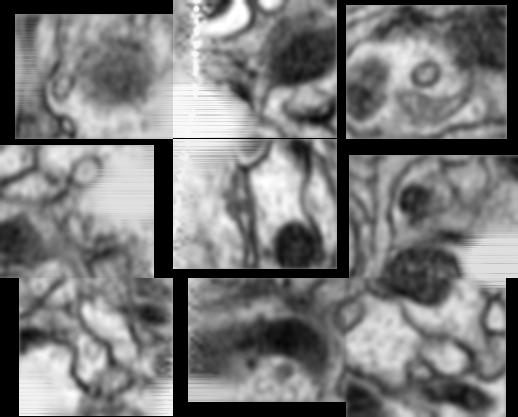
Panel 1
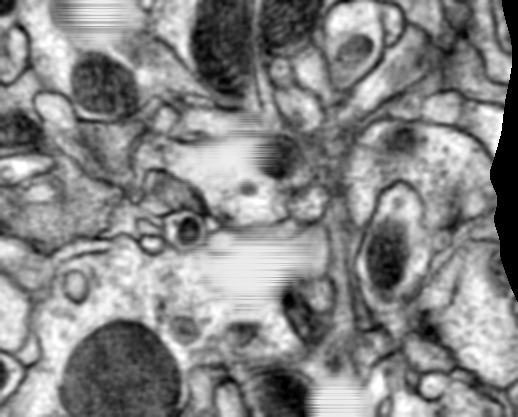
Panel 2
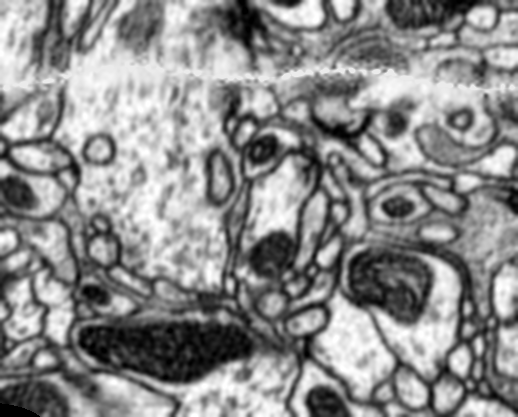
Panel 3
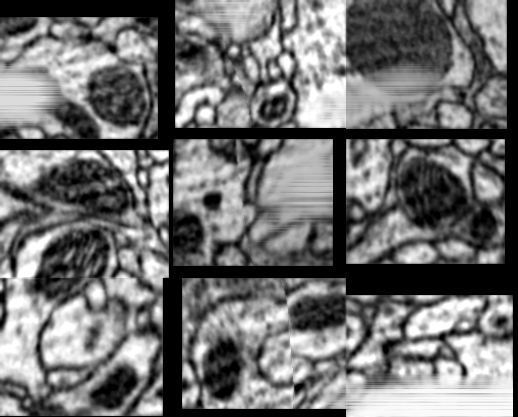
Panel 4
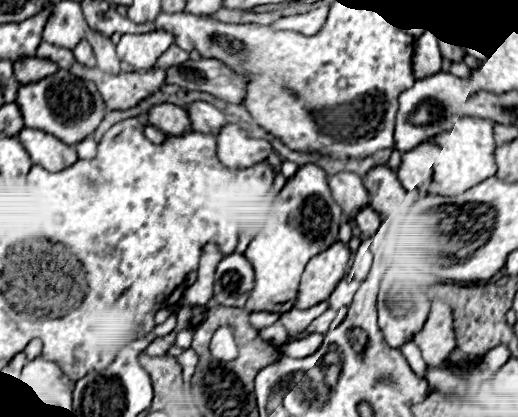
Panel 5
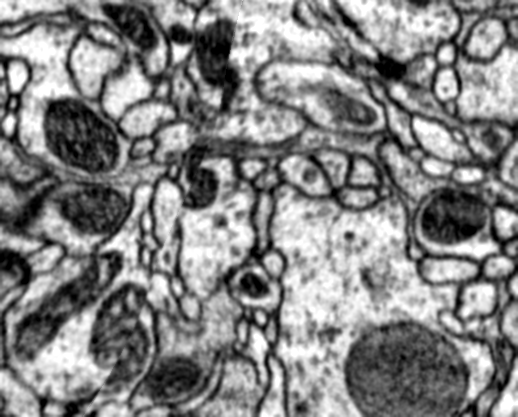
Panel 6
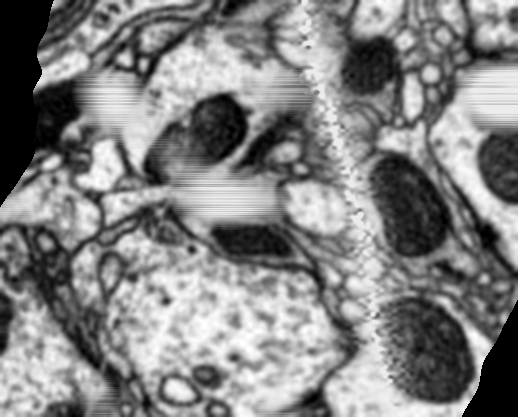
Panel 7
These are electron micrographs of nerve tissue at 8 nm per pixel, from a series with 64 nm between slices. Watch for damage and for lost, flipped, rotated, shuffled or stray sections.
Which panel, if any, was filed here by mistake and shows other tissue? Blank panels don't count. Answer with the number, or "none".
7

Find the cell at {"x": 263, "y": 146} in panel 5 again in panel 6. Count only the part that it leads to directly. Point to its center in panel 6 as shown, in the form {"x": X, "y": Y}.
{"x": 296, "y": 166}

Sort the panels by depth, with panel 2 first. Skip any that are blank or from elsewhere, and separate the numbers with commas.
2, 4, 6, 5, 1, 3

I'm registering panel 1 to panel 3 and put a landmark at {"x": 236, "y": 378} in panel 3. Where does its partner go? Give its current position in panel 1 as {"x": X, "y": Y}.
{"x": 280, "y": 374}

